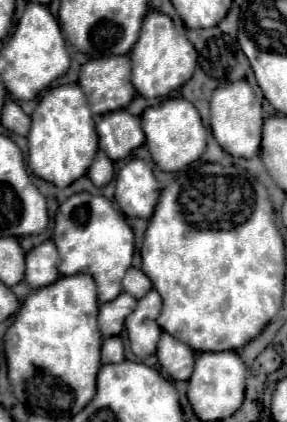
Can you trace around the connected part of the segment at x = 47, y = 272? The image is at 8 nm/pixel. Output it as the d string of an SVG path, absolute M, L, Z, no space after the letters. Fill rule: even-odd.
M45 241L33 247L27 253L27 269L25 269L25 281L29 283L29 287L37 289L53 283L59 277L57 263L59 255L53 241Z

